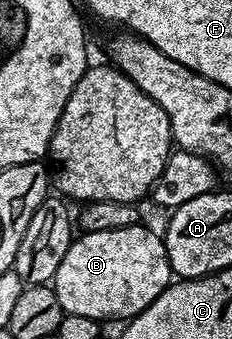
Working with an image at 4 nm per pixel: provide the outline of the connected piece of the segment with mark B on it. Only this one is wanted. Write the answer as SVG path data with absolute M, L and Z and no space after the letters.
M144 225L82 233L71 240L52 282L63 314L129 319L148 308L166 290L172 281L166 242Z

